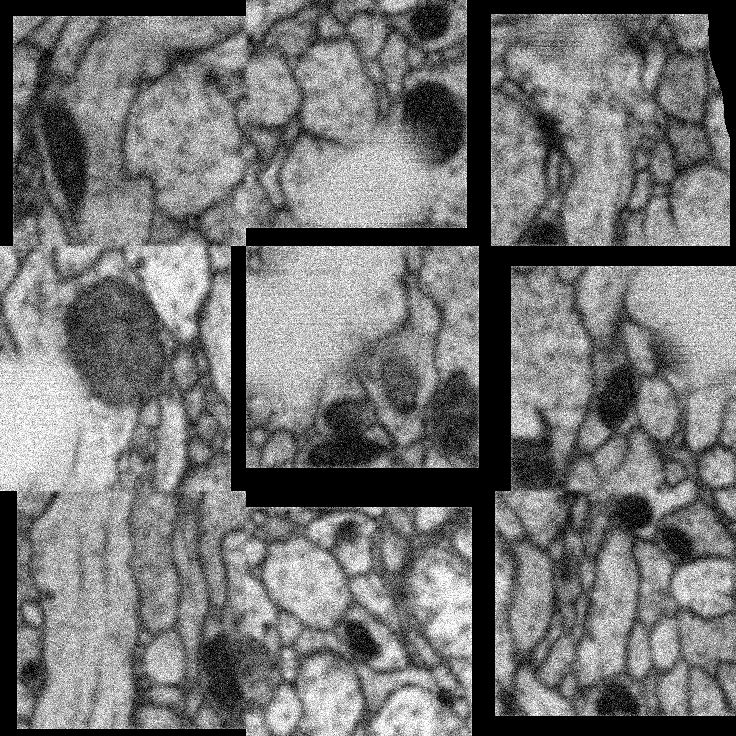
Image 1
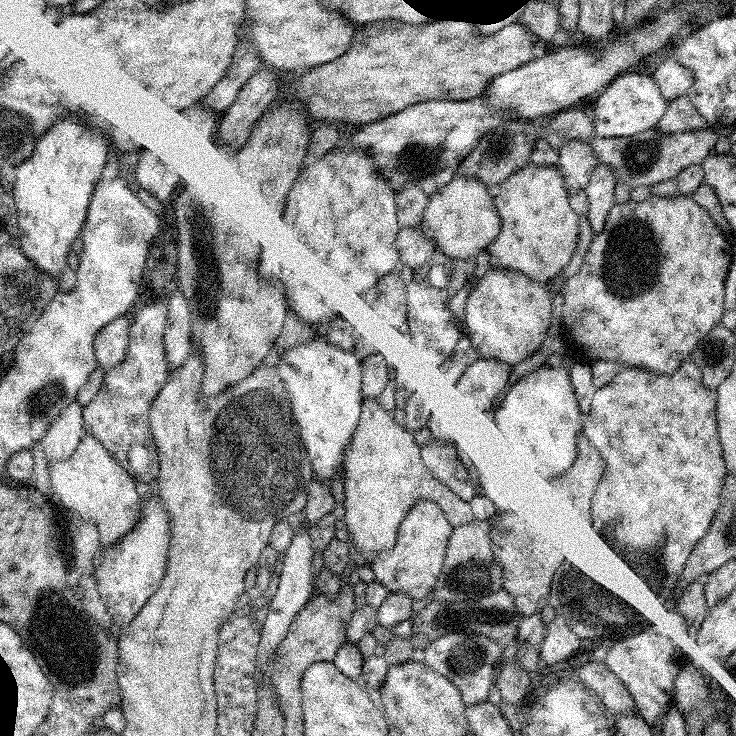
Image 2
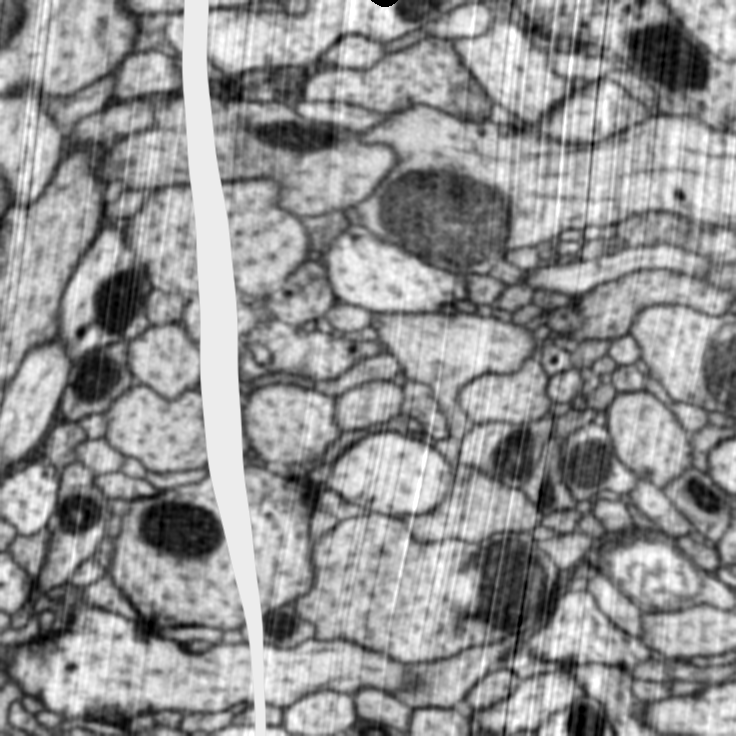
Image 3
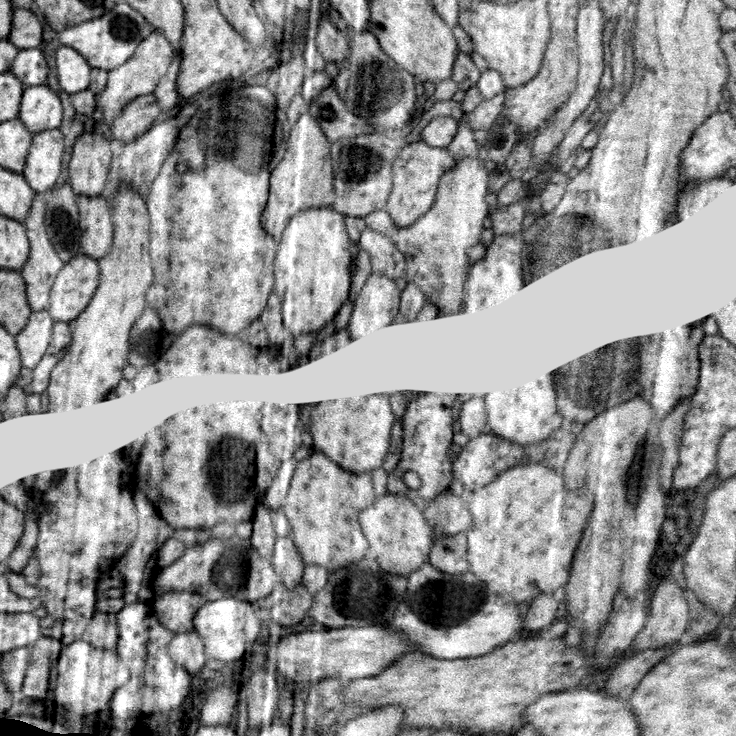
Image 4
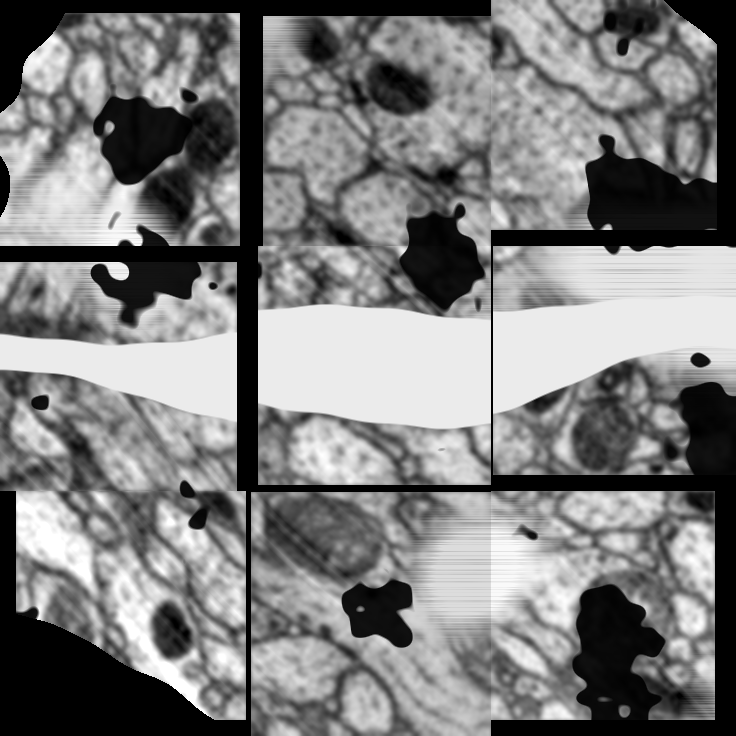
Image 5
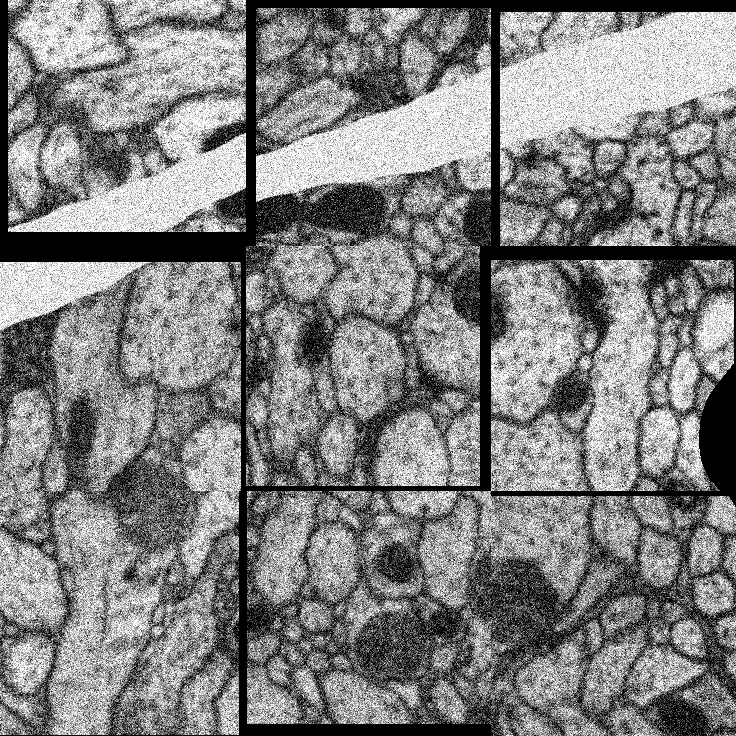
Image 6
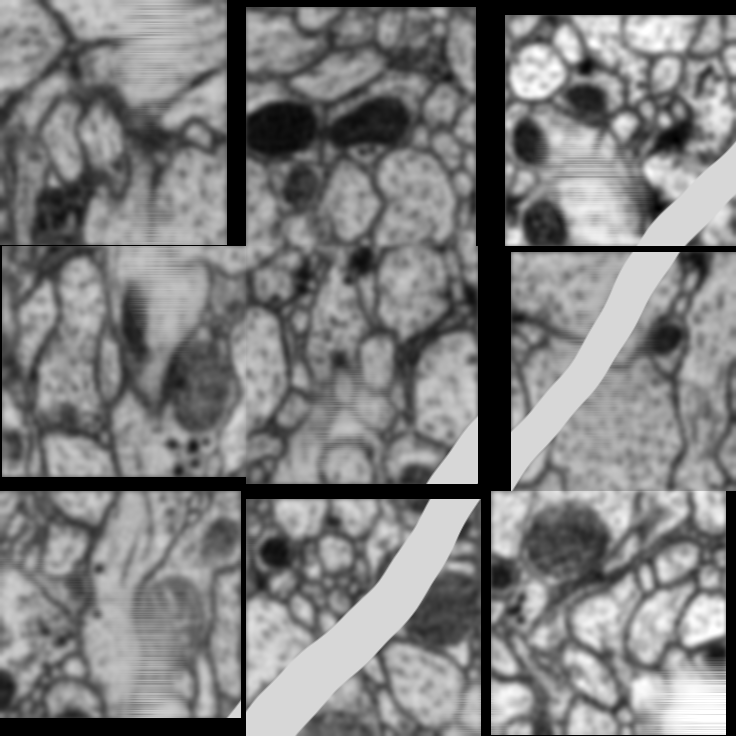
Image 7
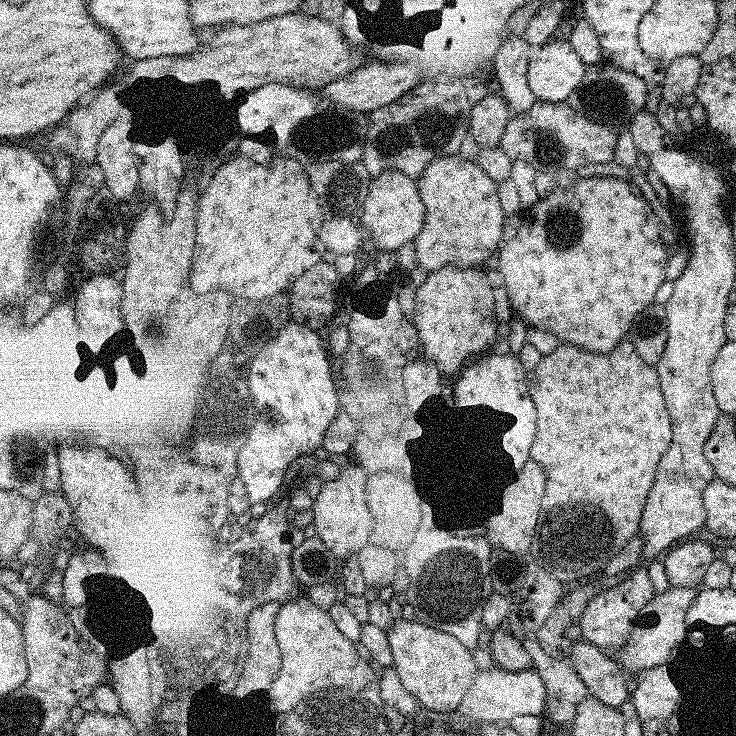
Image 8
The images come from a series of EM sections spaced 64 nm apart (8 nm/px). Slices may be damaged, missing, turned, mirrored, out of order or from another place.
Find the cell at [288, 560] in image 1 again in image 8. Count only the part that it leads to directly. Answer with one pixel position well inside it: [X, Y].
[435, 667]

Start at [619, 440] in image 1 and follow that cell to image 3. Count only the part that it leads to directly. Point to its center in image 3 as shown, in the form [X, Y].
[500, 683]

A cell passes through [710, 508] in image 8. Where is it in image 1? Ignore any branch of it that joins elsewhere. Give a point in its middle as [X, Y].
[655, 410]

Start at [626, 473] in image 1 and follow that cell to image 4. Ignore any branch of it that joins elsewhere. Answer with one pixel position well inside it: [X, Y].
[140, 75]

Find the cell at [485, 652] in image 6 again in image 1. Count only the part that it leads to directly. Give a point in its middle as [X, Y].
[430, 512]

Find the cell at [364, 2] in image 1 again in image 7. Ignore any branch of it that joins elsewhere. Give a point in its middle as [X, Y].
[444, 102]

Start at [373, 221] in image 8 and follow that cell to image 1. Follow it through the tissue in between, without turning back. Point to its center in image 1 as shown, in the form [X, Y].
[262, 88]

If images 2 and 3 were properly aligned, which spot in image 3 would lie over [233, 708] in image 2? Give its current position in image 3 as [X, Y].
[701, 240]

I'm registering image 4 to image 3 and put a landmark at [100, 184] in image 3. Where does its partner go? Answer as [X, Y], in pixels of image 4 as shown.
[549, 647]

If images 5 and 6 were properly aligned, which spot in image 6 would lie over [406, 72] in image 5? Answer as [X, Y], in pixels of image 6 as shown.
[504, 309]

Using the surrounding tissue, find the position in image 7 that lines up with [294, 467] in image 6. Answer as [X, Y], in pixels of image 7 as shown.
[330, 370]

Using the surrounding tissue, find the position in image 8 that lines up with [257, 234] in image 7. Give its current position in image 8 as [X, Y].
[299, 233]

